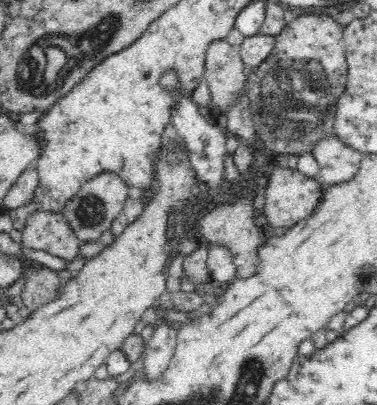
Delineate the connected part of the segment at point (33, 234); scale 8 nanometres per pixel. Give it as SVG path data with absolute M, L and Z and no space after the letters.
M33 212L25 222L22 229L22 247L27 249L39 249L39 251L47 251L55 257L61 257L63 261L69 263L78 256L81 242L74 236L72 229L69 227L67 220L62 216L61 212Z

